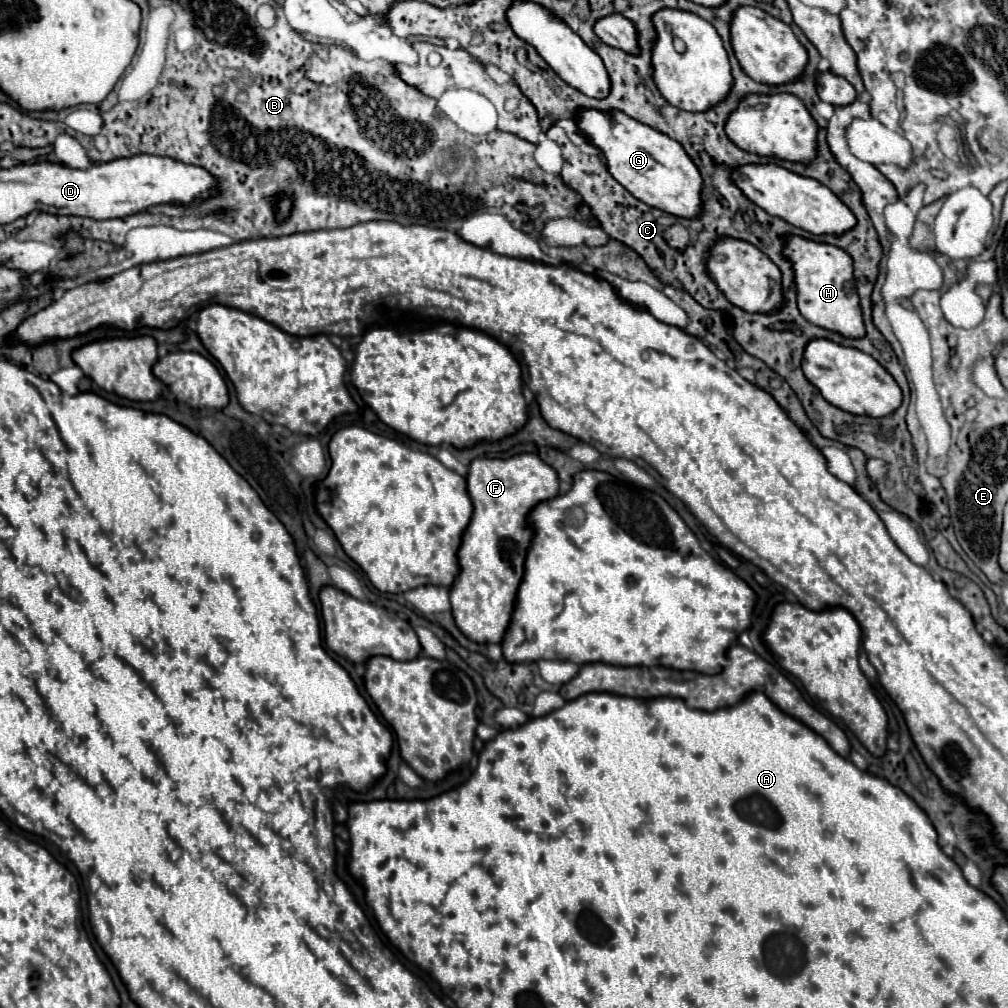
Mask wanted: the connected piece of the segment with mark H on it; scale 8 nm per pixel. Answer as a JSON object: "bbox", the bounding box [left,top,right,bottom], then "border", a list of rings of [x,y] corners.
{"bbox":[784,237,866,339],"border":[[[788,237],[784,253],[794,265],[800,313],[810,323],[822,329],[836,331],[850,339],[864,337],[866,329],[864,329],[864,319],[860,309],[860,297],[856,293],[856,283],[854,283],[852,257],[834,245],[814,243],[802,237]]]}

